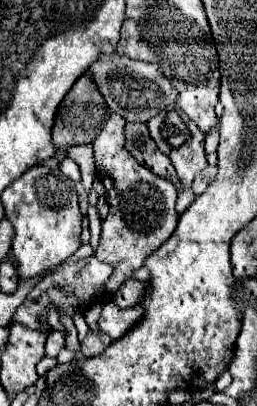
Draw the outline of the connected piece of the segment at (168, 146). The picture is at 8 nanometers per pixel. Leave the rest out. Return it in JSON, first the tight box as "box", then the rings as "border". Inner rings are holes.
{"box":[147,110,207,214],"border":[[[175,110],[175,114],[173,112],[163,112],[163,116],[155,116],[153,120],[149,120],[147,127],[149,132],[151,132],[151,138],[163,148],[163,154],[169,156],[171,164],[177,170],[179,184],[181,184],[181,190],[179,190],[179,196],[177,196],[177,212],[183,214],[183,210],[195,200],[195,194],[191,190],[193,176],[207,166],[205,150],[203,150],[205,134],[197,128],[195,122],[191,122],[191,118],[187,118],[187,114],[183,110],[179,110],[179,112]],[[177,120],[179,120],[179,124],[177,124]]]}

